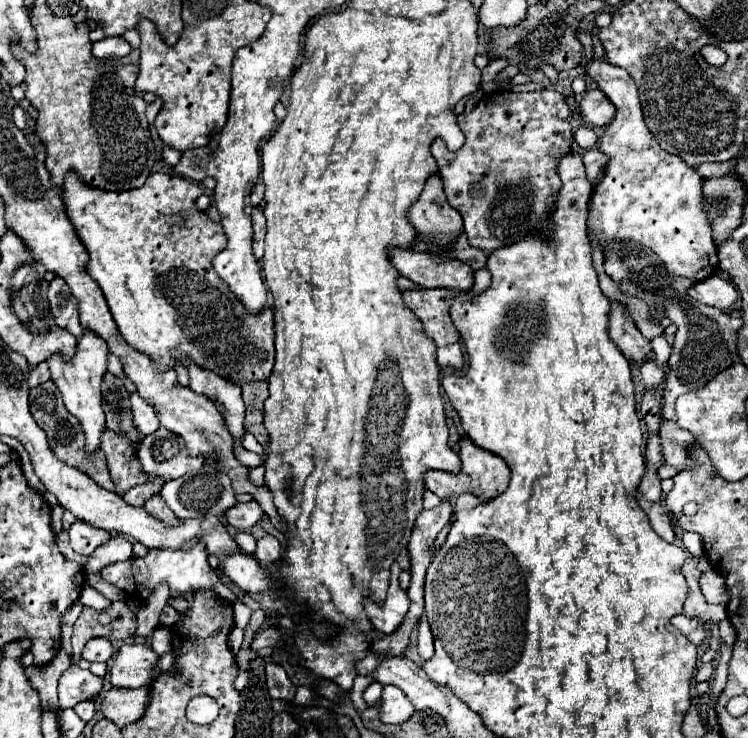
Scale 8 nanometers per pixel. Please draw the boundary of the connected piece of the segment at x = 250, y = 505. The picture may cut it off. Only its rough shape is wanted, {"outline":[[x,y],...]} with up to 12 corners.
{"outline":[[256,500],[236,504],[224,518],[236,530],[250,530],[264,510]]}

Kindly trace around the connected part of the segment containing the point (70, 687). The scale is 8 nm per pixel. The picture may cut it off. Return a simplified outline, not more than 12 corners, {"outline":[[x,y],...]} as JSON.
{"outline":[[78,666],[58,684],[60,708],[94,700],[102,678]]}

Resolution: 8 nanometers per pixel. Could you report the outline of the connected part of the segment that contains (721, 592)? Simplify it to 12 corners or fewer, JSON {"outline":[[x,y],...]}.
{"outline":[[716,570],[700,576],[700,590],[710,604],[726,604],[728,588]]}

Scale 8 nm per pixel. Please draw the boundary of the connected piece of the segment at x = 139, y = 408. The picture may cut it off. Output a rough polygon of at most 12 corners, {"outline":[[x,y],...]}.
{"outline":[[138,392],[130,394],[134,426],[140,434],[160,428],[158,414]]}

